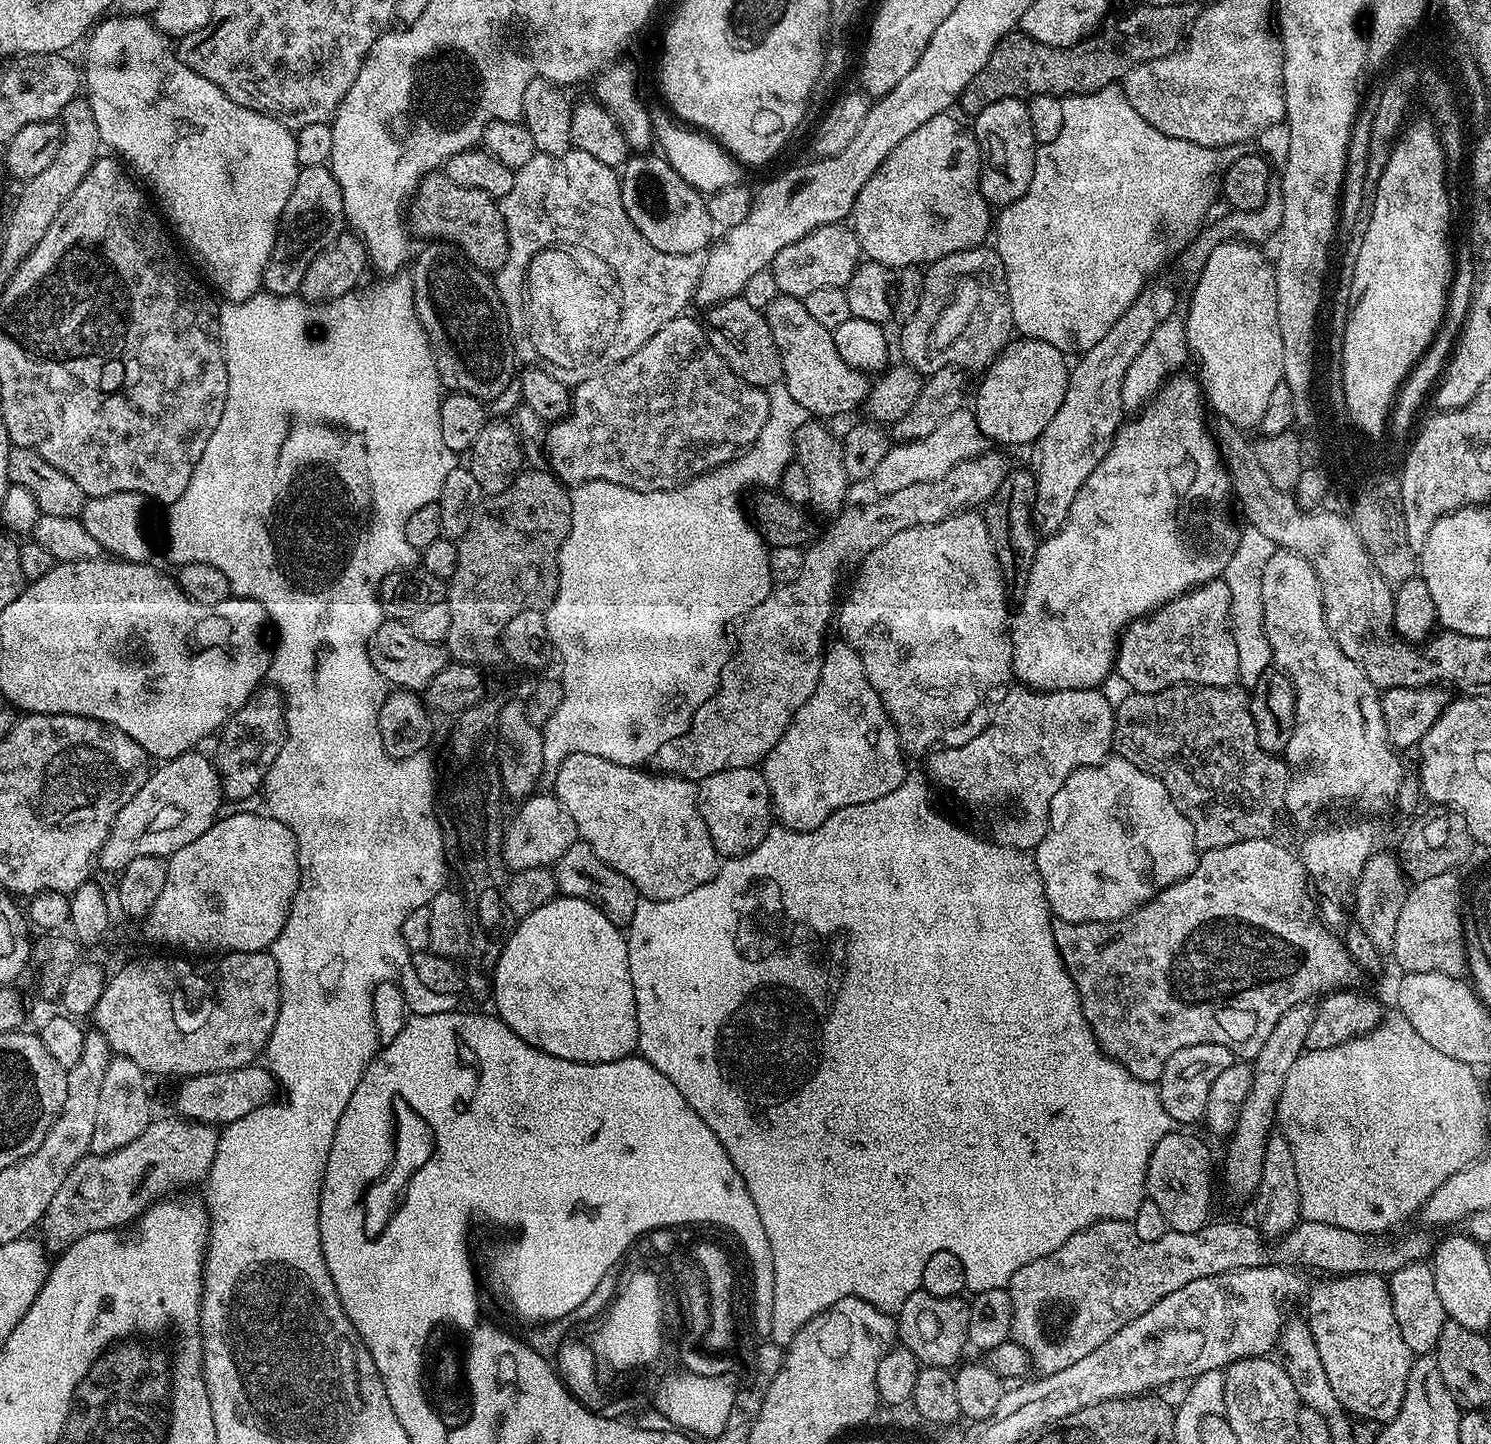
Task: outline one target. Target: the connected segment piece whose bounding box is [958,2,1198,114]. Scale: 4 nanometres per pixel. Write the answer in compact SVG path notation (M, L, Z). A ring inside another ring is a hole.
M1173 2L1170 6L1154 6L1149 3L1137 10L1136 28L1126 29L1124 36L1116 28L1105 27L1068 48L1046 46L1019 30L1013 30L1000 39L986 66L974 74L970 86L966 86L959 98L958 108L975 114L1002 98L1031 98L1037 94L1061 98L1081 96L1115 85L1123 81L1124 75L1134 70L1134 66L1166 58L1166 54L1181 47L1197 15L1198 8L1192 4Z

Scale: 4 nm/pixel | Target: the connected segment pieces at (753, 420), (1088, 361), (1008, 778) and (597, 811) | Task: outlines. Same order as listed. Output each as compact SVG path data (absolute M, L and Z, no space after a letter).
M685 314L666 322L666 326L662 326L662 330L658 330L658 334L654 334L654 338L650 338L650 342L646 342L646 346L642 346L642 350L634 350L634 354L630 354L630 358L626 358L590 378L581 380L571 389L570 410L561 420L555 421L549 427L552 429L549 430L548 437L544 440L544 448L548 451L549 465L547 464L547 467L561 484L575 486L591 480L605 480L639 492L668 492L671 488L678 488L680 485L688 483L689 480L693 480L694 477L701 476L703 472L735 460L745 448L752 446L758 438L758 434L762 434L762 426L766 426L766 422L770 418L770 398L767 391L738 378L738 374L734 374L730 370L728 363L717 354L714 346L708 341L708 333L702 327L701 321L699 319L691 320L690 316Z
M1156 283L1145 284L1136 301L1122 314L1122 318L1118 318L1118 322L1114 322L1114 326L1110 326L1110 330L1106 330L1106 338L1102 338L1102 342L1098 342L1098 346L1090 346L1090 350L1077 359L1080 361L1071 365L1066 386L1066 398L1062 398L1062 406L1058 406L1058 414L1054 414L1054 418L1050 418L1050 426L1046 426L1046 430L1042 430L1042 434L1031 445L1032 464L1030 463L1030 468L1036 477L1036 504L1044 507L1044 516L1048 520L1062 522L1067 518L1078 490L1082 490L1086 478L1090 478L1090 474L1094 474L1094 466L1098 466L1098 462L1102 462L1102 458L1106 458L1116 431L1119 430L1125 419L1126 402L1120 391L1124 385L1126 374L1132 363L1138 358L1138 354L1142 354L1142 350L1150 342L1153 330L1167 316L1173 315L1177 311L1175 290L1168 284Z
M1015 687L1003 693L1004 701L997 706L992 721L977 736L970 737L957 748L941 747L933 751L927 757L927 775L933 785L941 784L962 803L969 804L984 819L987 835L995 843L1028 852L1035 850L1046 834L1050 802L1054 794L1062 790L1062 782L1066 782L1074 770L1102 763L1113 751L1116 710L1113 701L1108 701L1103 691L1095 688L1038 692L1035 688Z
M581 752L570 754L554 769L554 776L556 776L554 795L556 799L562 802L562 806L566 806L570 818L574 818L577 837L583 843L589 844L594 850L594 854L598 854L598 858L602 858L602 862L606 862L606 866L618 870L618 874L626 874L626 878L630 878L630 882L636 887L637 892L640 893L643 899L673 900L674 898L682 898L682 894L690 894L690 890L694 890L698 886L713 880L716 871L720 869L722 857L717 852L716 847L712 845L710 830L706 830L706 822L702 822L702 814L696 801L697 785L691 780L683 780L680 776L671 774L655 774L656 776L651 776L648 772L640 771L644 770L636 766L622 766L618 762L610 762L606 758L598 758L594 754L582 754Z

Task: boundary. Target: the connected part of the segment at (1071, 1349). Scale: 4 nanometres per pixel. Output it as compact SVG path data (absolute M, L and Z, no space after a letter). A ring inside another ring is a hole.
M1301 1219L1285 1236L1273 1239L1272 1252L1267 1248L1265 1237L1255 1223L1235 1224L1228 1220L1225 1224L1209 1222L1197 1232L1173 1232L1169 1230L1158 1238L1158 1242L1142 1242L1131 1222L1126 1220L1098 1220L1095 1224L1078 1230L1058 1250L1045 1256L1039 1256L1034 1262L1022 1266L1008 1284L1008 1293L1012 1299L1012 1334L1022 1350L1032 1359L1032 1368L1040 1376L1049 1376L1066 1366L1074 1366L1086 1354L1098 1350L1106 1338L1118 1334L1122 1326L1134 1322L1154 1302L1162 1302L1166 1294L1182 1290L1198 1278L1210 1278L1223 1272L1233 1272L1239 1268L1262 1268L1271 1261L1273 1265L1289 1270L1304 1268L1325 1268L1328 1274L1391 1274L1402 1266L1427 1261L1434 1252L1434 1239L1428 1232L1412 1232L1405 1240L1397 1244L1383 1244L1383 1239L1371 1235L1342 1230L1338 1226L1326 1226L1326 1222L1310 1222Z

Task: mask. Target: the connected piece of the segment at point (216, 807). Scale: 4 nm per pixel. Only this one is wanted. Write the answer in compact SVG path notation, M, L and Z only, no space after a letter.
M193 750L165 760L149 771L142 790L118 810L106 842L100 847L98 864L119 874L134 858L171 858L182 846L190 846L194 838L202 838L212 828L221 815L220 804L220 773L209 757L207 760L200 750Z

